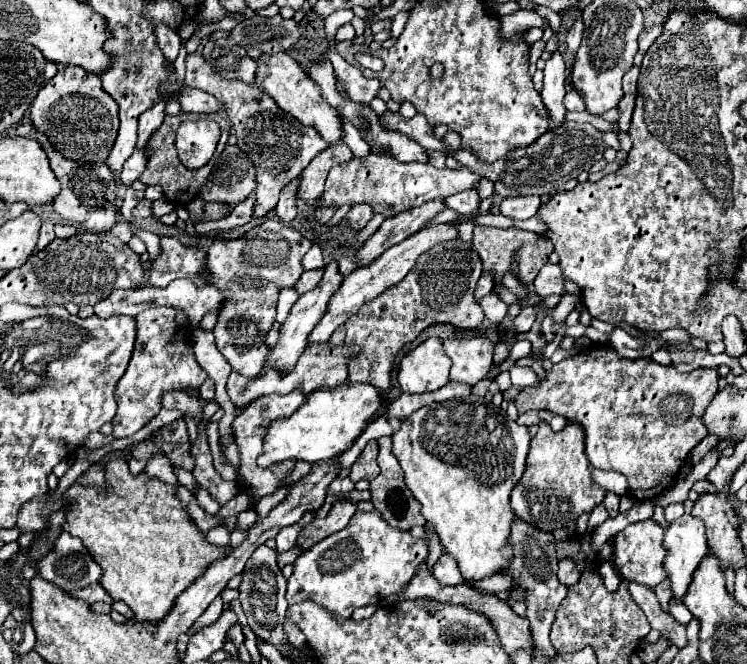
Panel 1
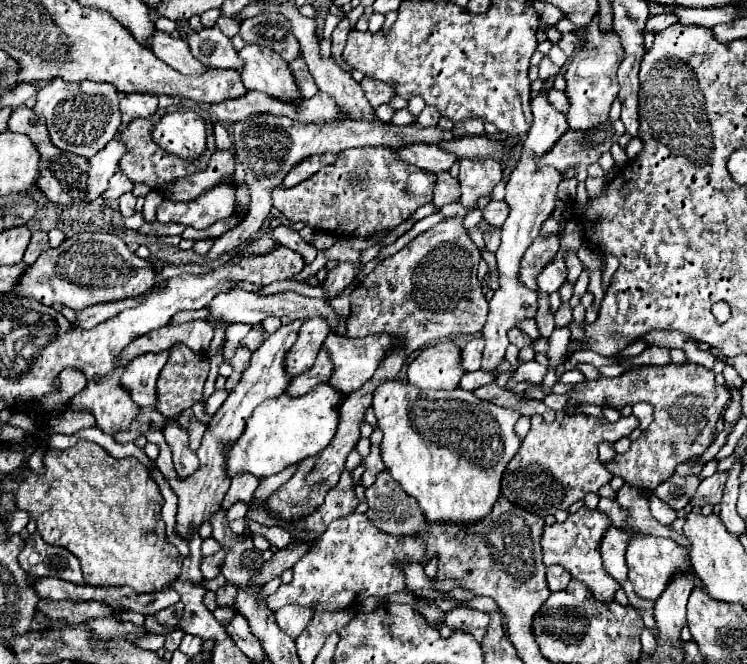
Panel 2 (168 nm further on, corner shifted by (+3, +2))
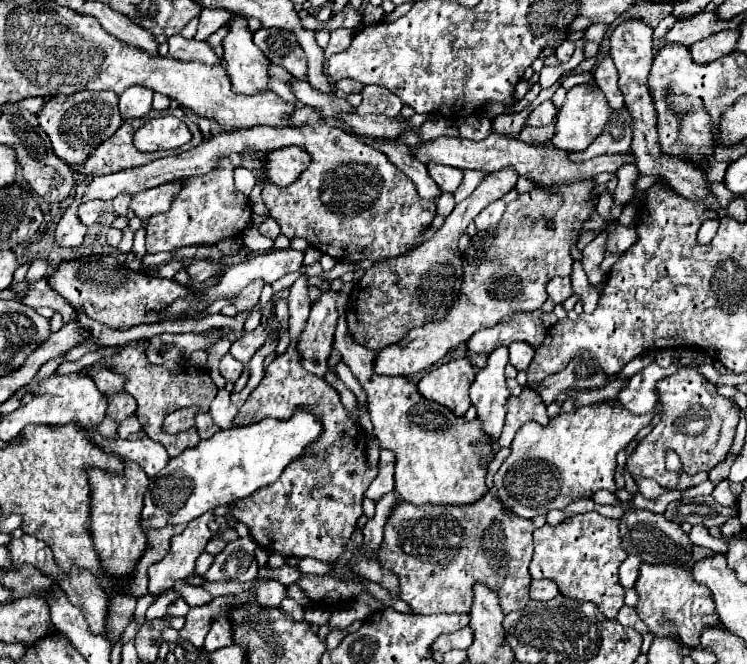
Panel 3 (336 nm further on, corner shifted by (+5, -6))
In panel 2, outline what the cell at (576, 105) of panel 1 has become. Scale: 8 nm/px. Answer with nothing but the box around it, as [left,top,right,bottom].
[548,88,568,114]

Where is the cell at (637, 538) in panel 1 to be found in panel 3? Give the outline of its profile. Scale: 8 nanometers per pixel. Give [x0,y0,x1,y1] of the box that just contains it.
[634,564,720,648]

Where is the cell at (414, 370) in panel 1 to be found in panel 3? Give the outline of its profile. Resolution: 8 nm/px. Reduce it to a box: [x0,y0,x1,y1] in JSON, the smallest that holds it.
[418,358,476,416]

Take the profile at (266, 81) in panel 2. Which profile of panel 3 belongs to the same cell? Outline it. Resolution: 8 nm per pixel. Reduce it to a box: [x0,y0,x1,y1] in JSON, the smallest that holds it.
[222,16,268,94]

